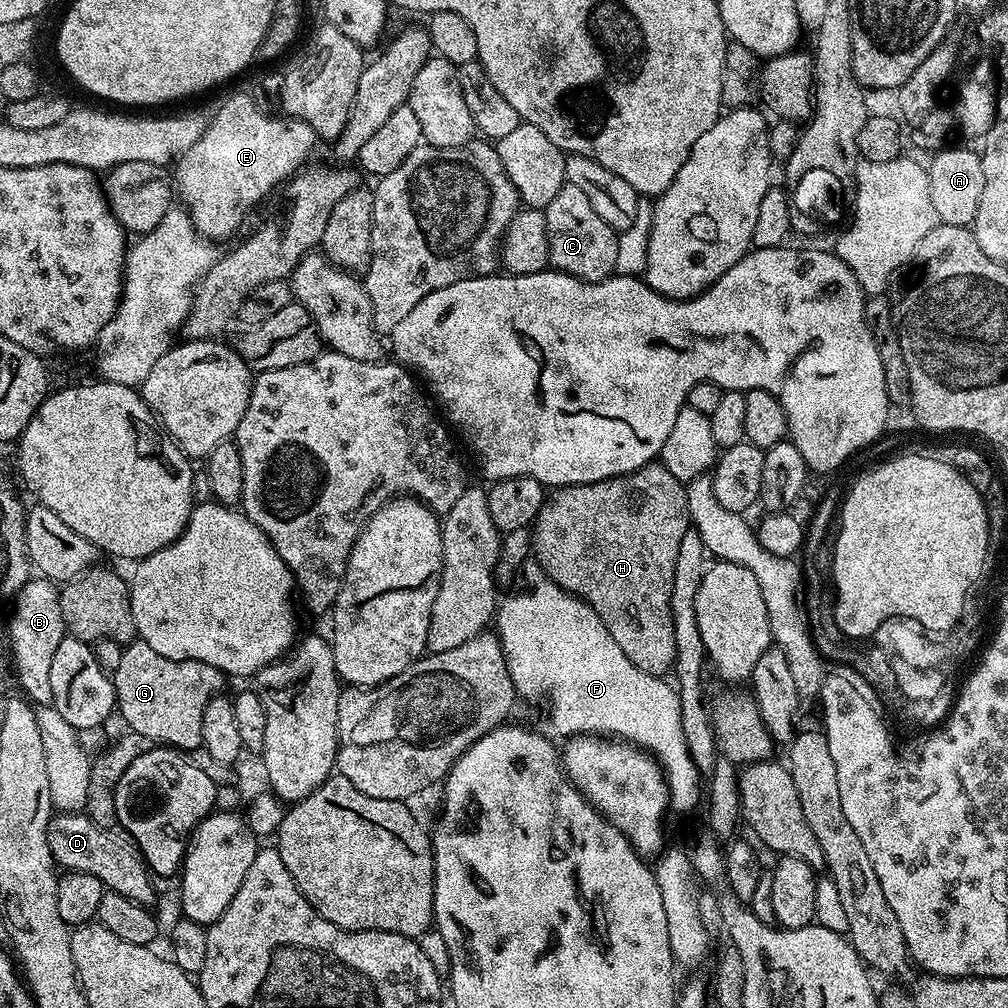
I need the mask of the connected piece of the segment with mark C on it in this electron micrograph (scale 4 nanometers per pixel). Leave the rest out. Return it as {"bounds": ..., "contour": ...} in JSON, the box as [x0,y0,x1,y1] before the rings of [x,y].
{"bounds":[543,182,618,284],"contour":[[[567,182],[554,194],[554,202],[543,209],[548,239],[548,263],[555,271],[596,284],[615,273],[618,232],[591,209],[590,201],[577,186]]]}

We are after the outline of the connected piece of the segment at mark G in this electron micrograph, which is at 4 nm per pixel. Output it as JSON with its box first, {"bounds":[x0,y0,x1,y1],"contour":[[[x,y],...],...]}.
{"bounds":[110,638,226,750],"contour":[[[139,638],[132,641],[130,644],[123,645],[120,657],[116,660],[116,669],[111,669],[110,675],[112,677],[112,685],[116,691],[116,712],[121,716],[126,723],[129,724],[131,731],[137,736],[142,738],[150,738],[153,745],[167,746],[177,750],[188,750],[184,748],[197,748],[201,747],[202,740],[202,714],[206,709],[206,704],[210,702],[213,696],[221,691],[220,688],[226,681],[225,673],[219,672],[214,666],[210,666],[206,662],[198,662],[197,660],[171,660],[170,658],[162,658],[162,654],[158,654],[158,650],[150,650],[150,646],[146,646],[146,642]]]}

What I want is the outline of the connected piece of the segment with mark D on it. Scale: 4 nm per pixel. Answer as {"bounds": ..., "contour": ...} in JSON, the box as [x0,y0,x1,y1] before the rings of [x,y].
{"bounds":[48,812,156,906],"contour":[[[61,812],[53,815],[48,823],[48,845],[52,856],[61,869],[82,874],[94,874],[104,884],[105,889],[117,892],[134,902],[152,906],[156,900],[154,877],[148,870],[143,856],[136,851],[131,843],[123,844],[115,840],[99,824],[95,824],[87,814],[79,812]]]}

